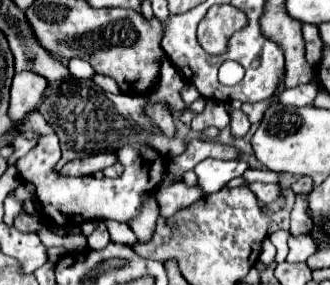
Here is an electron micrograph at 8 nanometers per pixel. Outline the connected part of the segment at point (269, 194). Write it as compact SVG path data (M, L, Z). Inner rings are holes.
M251 183L249 189L255 193L255 197L261 201L261 203L271 203L279 197L281 193L281 187L279 185L265 185L265 183Z

